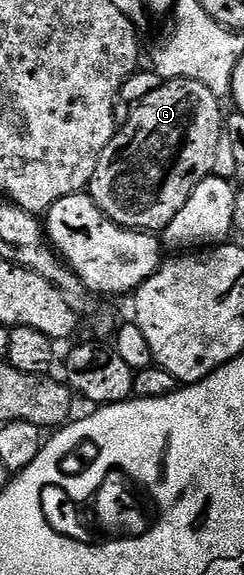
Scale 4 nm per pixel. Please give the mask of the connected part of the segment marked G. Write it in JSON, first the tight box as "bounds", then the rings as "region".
{"bounds":[89,78,225,232],"region":[[[175,78],[160,84],[157,88],[157,92],[149,92],[149,96],[145,96],[145,100],[141,100],[139,105],[128,113],[131,115],[128,116],[127,123],[125,123],[124,126],[122,123],[122,125],[116,129],[113,140],[109,140],[105,152],[101,152],[101,160],[97,160],[97,172],[93,172],[91,185],[89,187],[91,199],[97,204],[97,208],[101,208],[101,212],[105,212],[105,216],[110,222],[116,222],[118,226],[123,226],[126,230],[162,232],[166,229],[173,218],[181,212],[181,208],[185,207],[186,201],[189,200],[193,190],[197,188],[203,180],[215,173],[217,148],[225,136],[225,110],[222,110],[219,104],[221,104],[221,98],[214,95],[205,84],[198,83],[197,80]]]}

